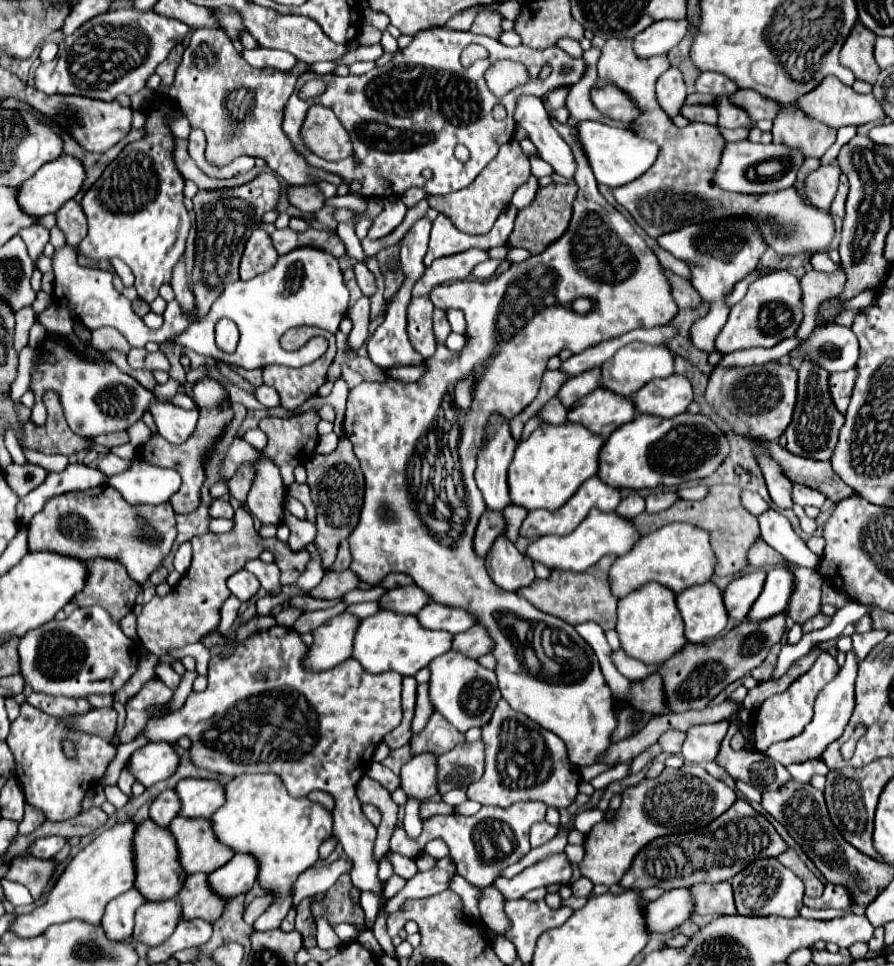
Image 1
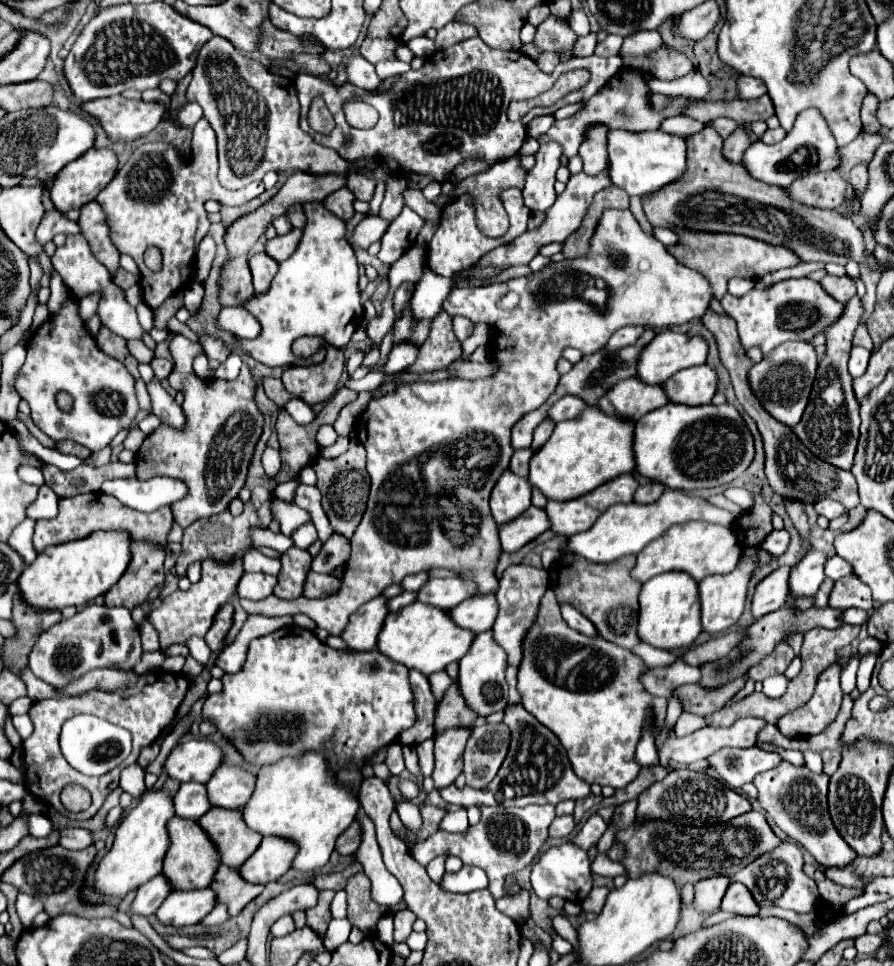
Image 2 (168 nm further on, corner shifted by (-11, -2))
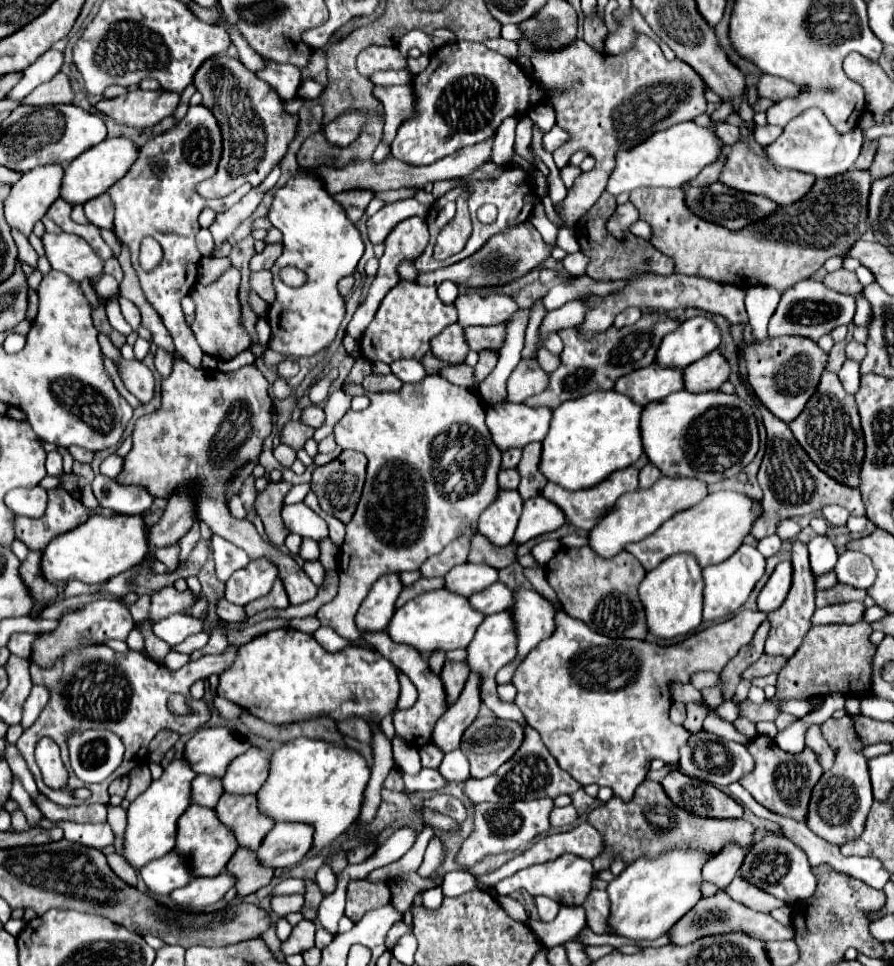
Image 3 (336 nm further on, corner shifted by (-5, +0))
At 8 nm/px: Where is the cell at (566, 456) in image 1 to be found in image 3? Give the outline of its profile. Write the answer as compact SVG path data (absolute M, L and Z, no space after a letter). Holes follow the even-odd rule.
M594 391L578 401L566 401L554 409L550 431L542 441L540 469L550 483L568 491L590 489L610 473L630 467L642 455L640 441L642 407L616 391Z

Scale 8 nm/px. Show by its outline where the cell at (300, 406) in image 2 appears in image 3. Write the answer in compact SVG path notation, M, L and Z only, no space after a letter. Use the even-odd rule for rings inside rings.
M318 405L304 407L302 415L300 415L300 421L306 423L306 425L310 425L310 427L314 427L314 429L318 429L324 423L324 411L322 411L322 407L318 407Z

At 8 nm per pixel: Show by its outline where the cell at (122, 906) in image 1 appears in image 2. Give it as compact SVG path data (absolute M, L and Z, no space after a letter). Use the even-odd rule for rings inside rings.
M160 873L156 875L154 879L150 879L148 883L144 883L140 889L138 889L138 895L132 903L132 911L138 913L138 915L152 915L158 911L158 907L162 905L162 901L172 893L172 885L170 881Z

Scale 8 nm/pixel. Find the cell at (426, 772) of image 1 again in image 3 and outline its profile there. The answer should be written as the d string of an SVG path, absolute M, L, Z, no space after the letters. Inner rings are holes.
M470 673L466 687L458 701L446 709L446 713L438 719L434 733L432 733L432 743L442 749L444 753L450 753L460 747L460 739L468 725L476 719L478 709L480 709L480 681L476 673Z

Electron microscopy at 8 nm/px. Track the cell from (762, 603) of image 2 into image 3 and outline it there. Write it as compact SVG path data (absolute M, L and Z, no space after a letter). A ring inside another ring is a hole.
M782 561L774 569L774 573L770 575L768 583L762 587L762 591L756 599L758 609L764 611L764 613L770 613L772 609L778 609L784 603L788 591L790 591L790 583L792 583L792 563Z

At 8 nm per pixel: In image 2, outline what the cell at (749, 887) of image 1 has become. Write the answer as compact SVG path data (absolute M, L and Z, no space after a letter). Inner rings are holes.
M784 841L780 843L780 847L760 855L752 863L748 863L744 869L736 871L732 879L746 885L760 907L778 905L782 909L790 909L796 913L814 913L820 905L820 895L818 895L816 883L802 871L802 865L804 865L804 857L800 847L796 843Z

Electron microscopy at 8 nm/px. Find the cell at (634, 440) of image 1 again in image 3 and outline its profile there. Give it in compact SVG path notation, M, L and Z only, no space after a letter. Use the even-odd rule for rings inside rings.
M678 391L662 401L654 401L642 409L640 419L642 447L648 461L658 467L666 477L700 479L704 483L718 483L740 473L758 453L758 427L754 417L754 407L736 395L724 395L720 391L688 393Z

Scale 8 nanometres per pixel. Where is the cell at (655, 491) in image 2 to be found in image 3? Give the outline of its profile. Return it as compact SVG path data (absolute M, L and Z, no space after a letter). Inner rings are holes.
M646 465L642 471L640 471L640 483L638 483L638 489L650 489L658 479L660 479L660 471L654 467L654 465Z

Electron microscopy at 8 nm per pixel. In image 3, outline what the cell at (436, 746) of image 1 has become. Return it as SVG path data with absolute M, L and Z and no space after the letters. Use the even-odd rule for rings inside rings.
M454 661L444 663L440 679L442 679L444 691L446 691L446 703L448 705L452 705L460 697L468 675L470 675L470 671L468 671L466 663L454 663Z

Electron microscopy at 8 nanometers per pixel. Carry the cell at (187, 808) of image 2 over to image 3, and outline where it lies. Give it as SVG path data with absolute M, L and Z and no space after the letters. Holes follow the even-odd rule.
M198 775L192 781L192 791L190 791L190 803L192 805L202 805L202 807L214 807L222 795L222 783L218 777L208 777L208 775Z

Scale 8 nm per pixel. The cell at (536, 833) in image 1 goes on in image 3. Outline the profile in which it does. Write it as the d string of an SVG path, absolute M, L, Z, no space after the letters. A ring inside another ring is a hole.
M568 805L568 807L562 807L562 809L552 809L552 813L550 813L550 825L552 827L564 827L564 825L570 825L570 823L574 823L578 819L578 815L576 815L576 809L572 807L572 805Z

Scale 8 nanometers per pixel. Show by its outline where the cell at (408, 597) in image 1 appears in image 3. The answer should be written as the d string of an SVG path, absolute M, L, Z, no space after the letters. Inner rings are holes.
M462 563L444 575L444 589L454 589L454 593L470 597L472 593L490 587L494 581L498 581L498 571L494 567Z

